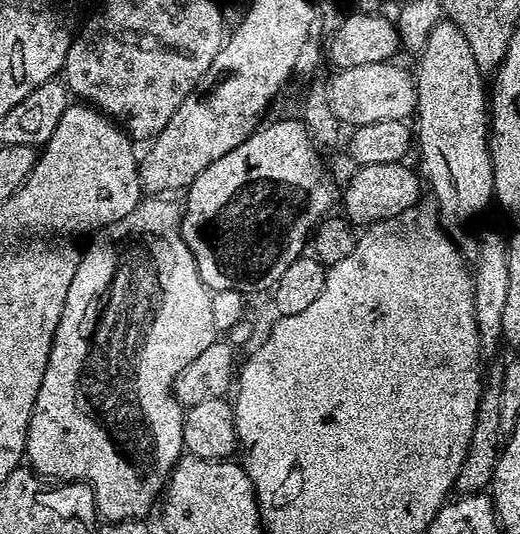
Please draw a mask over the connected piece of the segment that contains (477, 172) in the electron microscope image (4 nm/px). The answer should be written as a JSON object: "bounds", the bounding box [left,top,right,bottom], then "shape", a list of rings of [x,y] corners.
{"bounds":[415,21,494,239],"shape":[[[453,21],[437,22],[431,35],[427,35],[427,43],[419,51],[419,57],[421,62],[415,68],[415,145],[418,150],[421,148],[419,169],[428,188],[429,185],[433,188],[441,228],[457,239],[465,224],[475,220],[488,207],[489,201],[491,205],[494,200],[487,85],[481,82],[483,75],[475,63],[475,55],[471,55],[471,46]]]}

